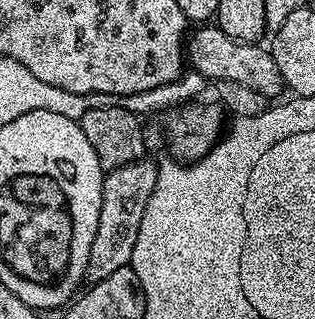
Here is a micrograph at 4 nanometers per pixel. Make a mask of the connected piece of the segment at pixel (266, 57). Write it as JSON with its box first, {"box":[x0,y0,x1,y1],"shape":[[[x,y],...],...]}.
{"box":[187,24,285,100],"shape":[[[205,24],[194,29],[187,42],[187,62],[194,66],[205,78],[213,78],[217,82],[235,80],[254,92],[259,92],[264,98],[277,100],[282,97],[281,90],[285,86],[283,76],[279,74],[279,64],[275,64],[272,53],[264,50],[264,45],[256,42],[240,42],[224,34],[215,24]]]}

